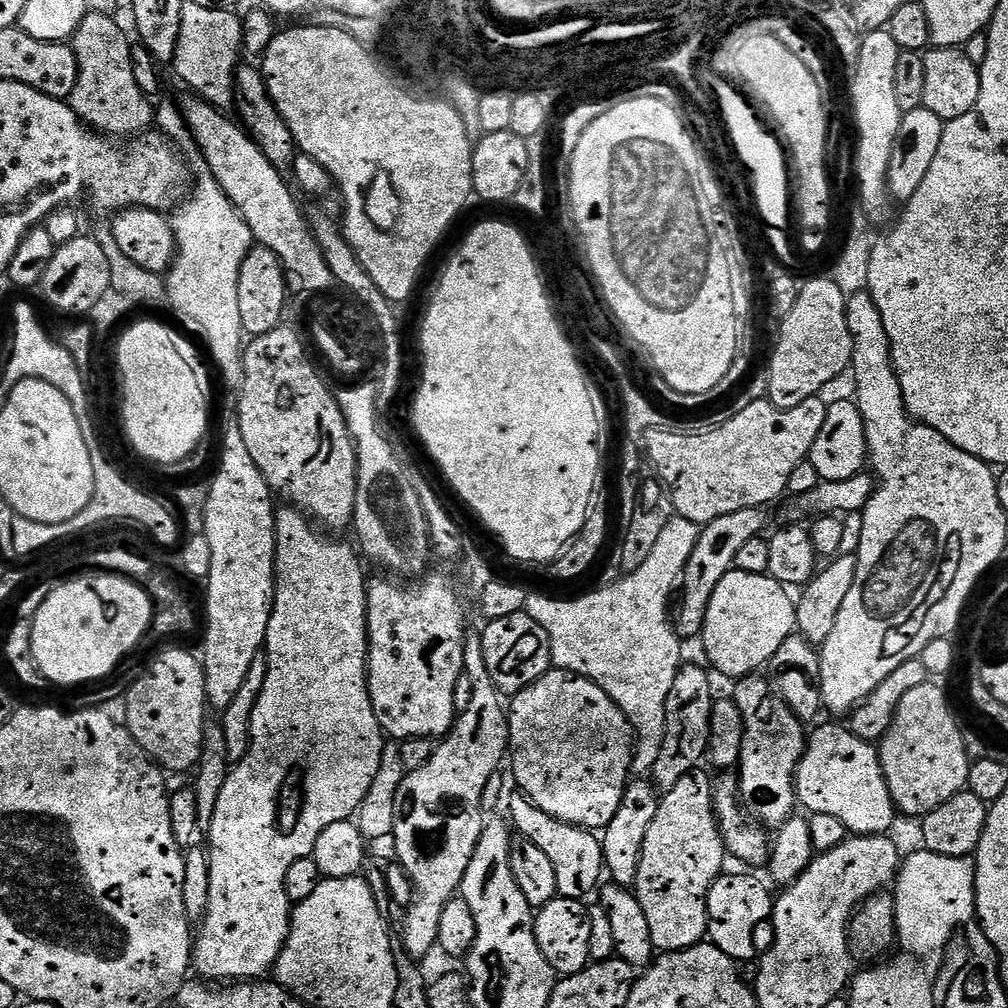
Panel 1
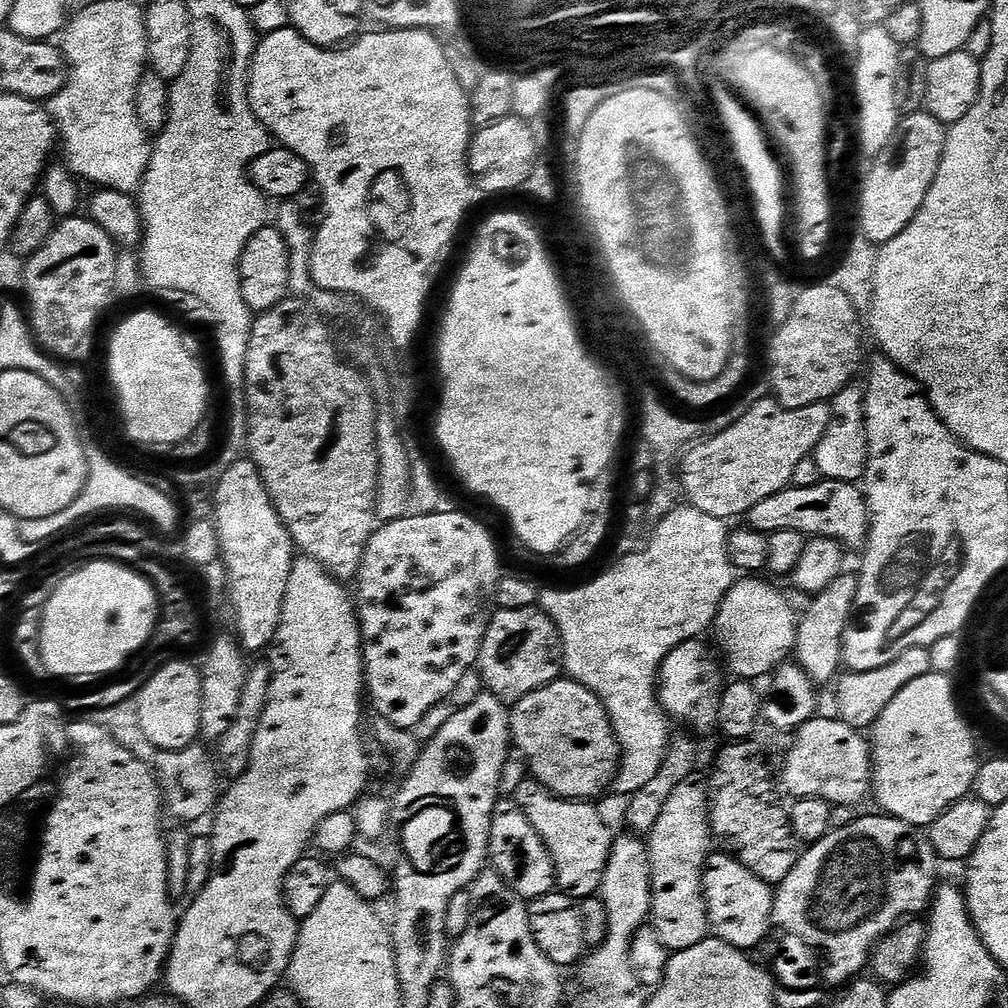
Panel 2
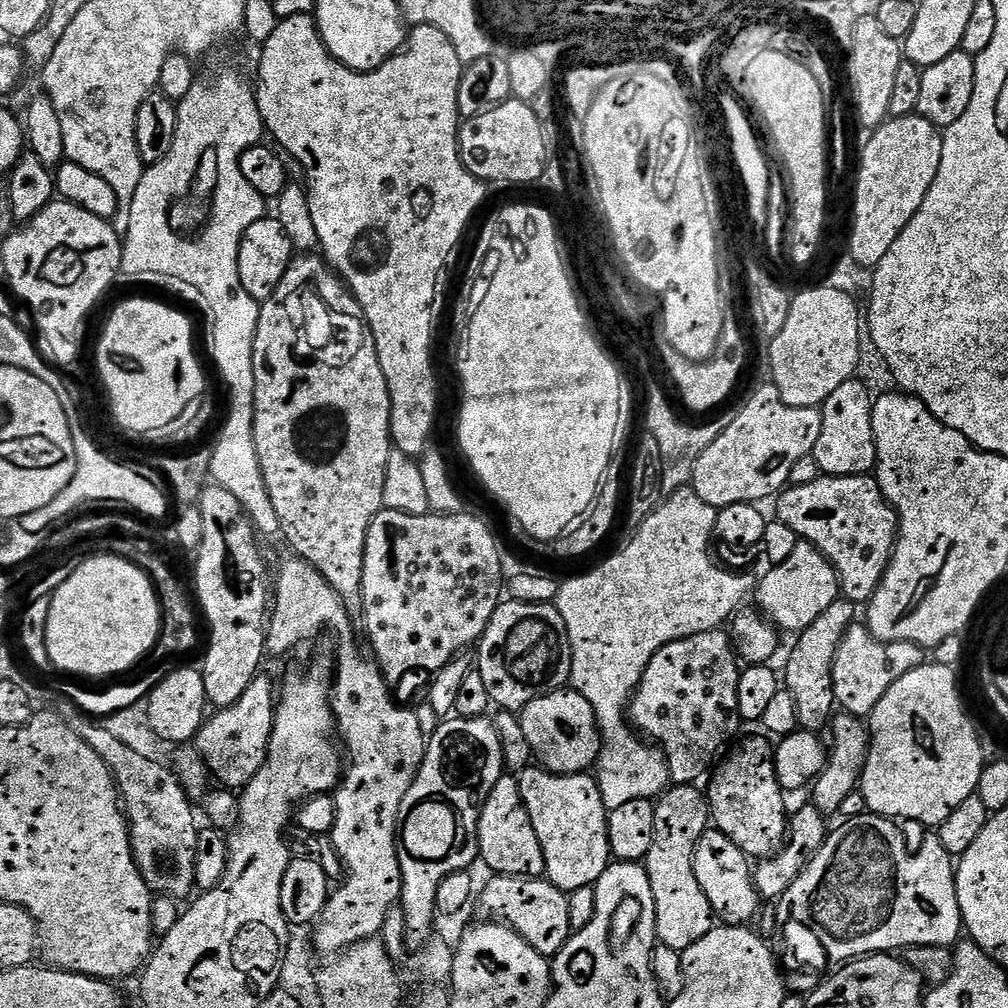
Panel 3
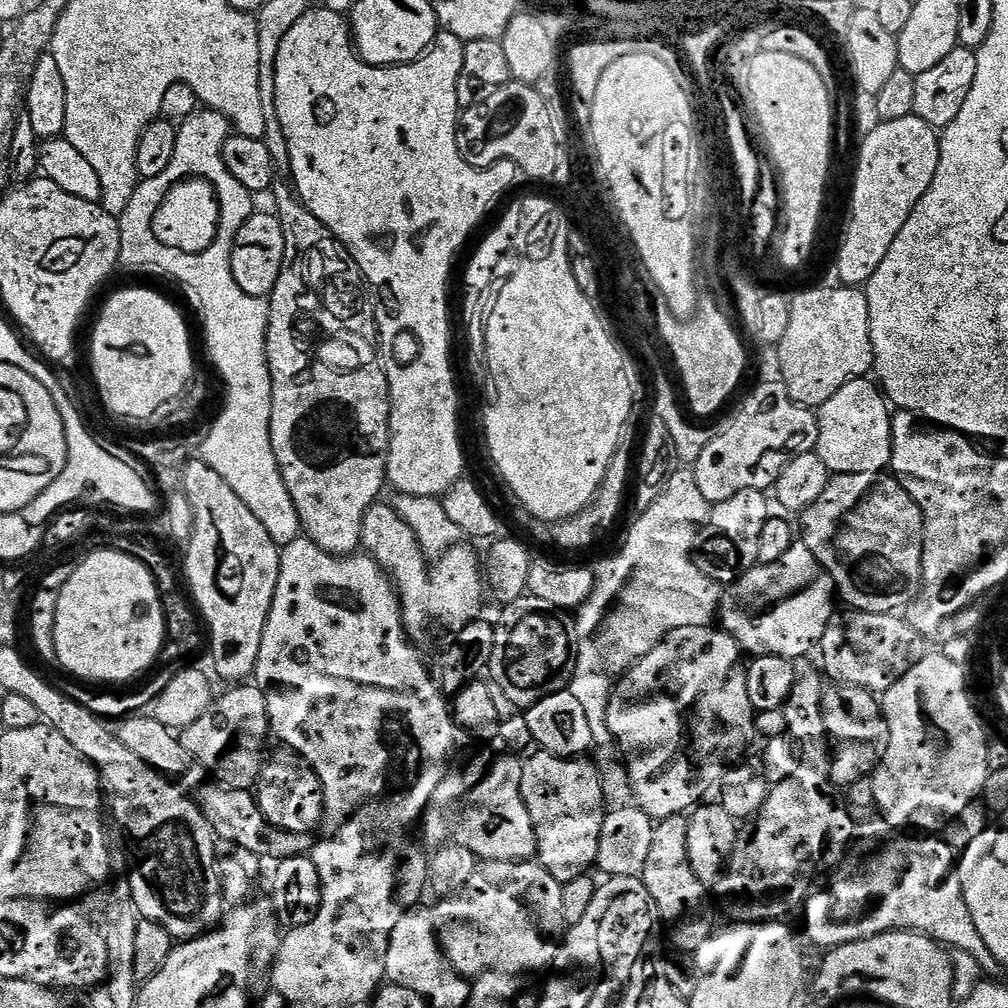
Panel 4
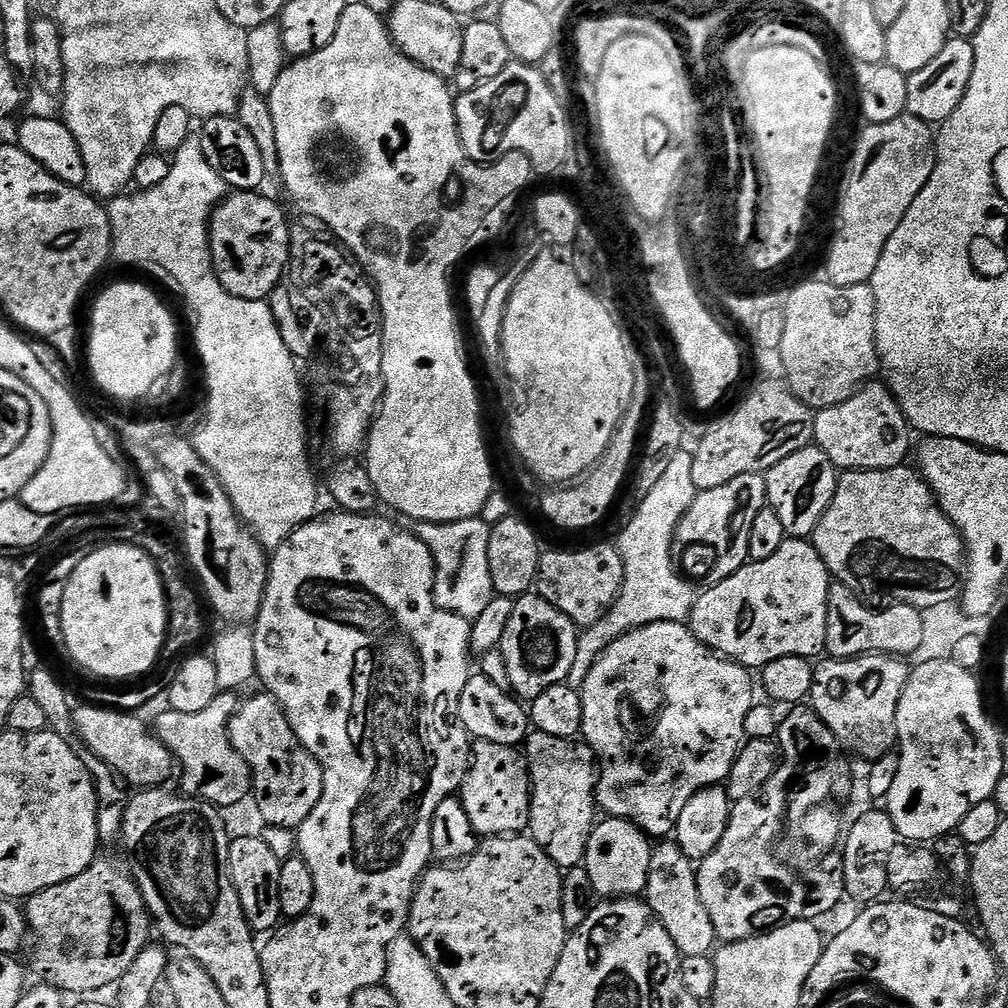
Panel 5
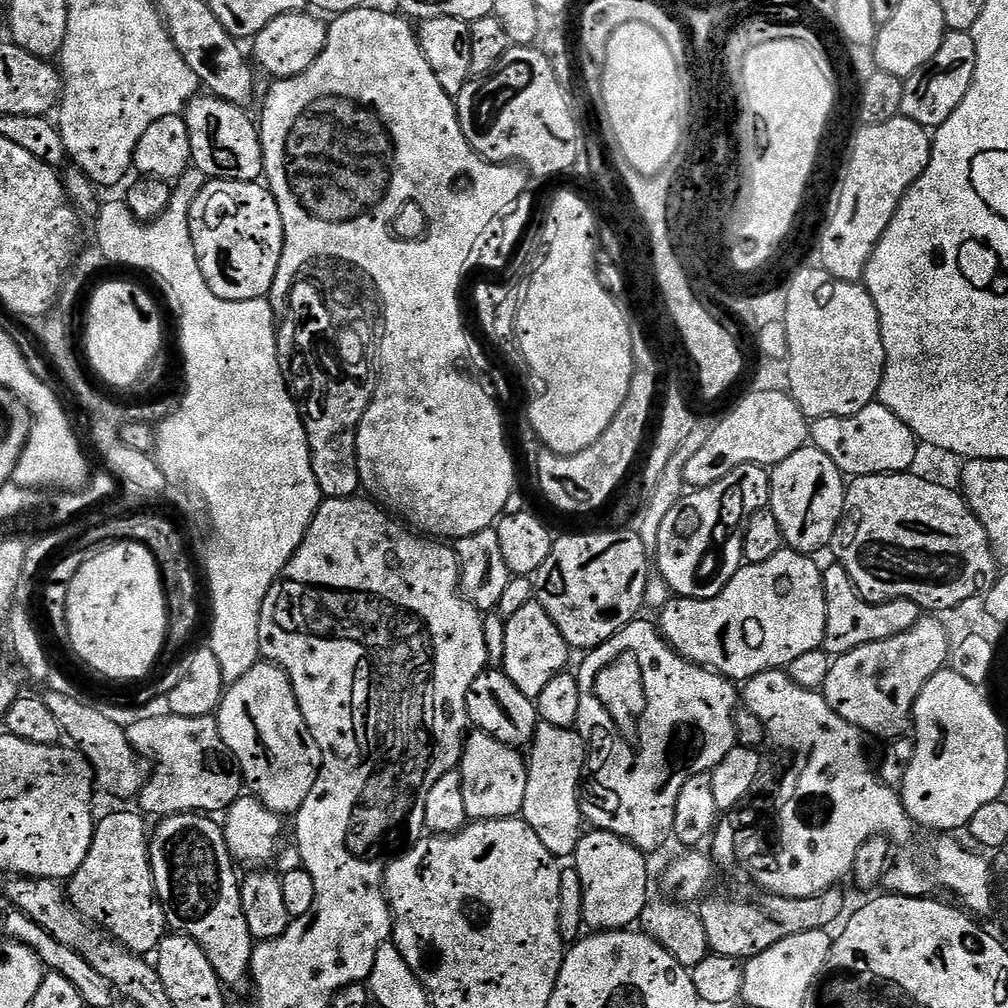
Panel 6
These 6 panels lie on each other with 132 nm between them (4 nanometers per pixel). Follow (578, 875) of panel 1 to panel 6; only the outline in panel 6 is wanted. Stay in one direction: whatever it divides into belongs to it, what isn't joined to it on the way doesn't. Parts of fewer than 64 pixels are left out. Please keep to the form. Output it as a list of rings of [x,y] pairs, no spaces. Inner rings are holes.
[[[537,723],[536,734],[526,752],[528,781],[522,819],[542,838],[542,846],[557,858],[571,857],[582,835],[582,784],[580,772],[586,768],[583,743],[572,728]]]

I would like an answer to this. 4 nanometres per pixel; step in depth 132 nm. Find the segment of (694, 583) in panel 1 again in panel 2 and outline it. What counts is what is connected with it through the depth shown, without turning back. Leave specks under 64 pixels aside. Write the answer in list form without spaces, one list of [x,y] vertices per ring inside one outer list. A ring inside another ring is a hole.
[[[821,479],[814,486],[783,488],[770,498],[762,498],[758,506],[746,513],[747,527],[765,534],[778,530],[798,530],[806,537],[825,536],[842,545],[863,545],[868,539],[868,503],[856,484]]]

